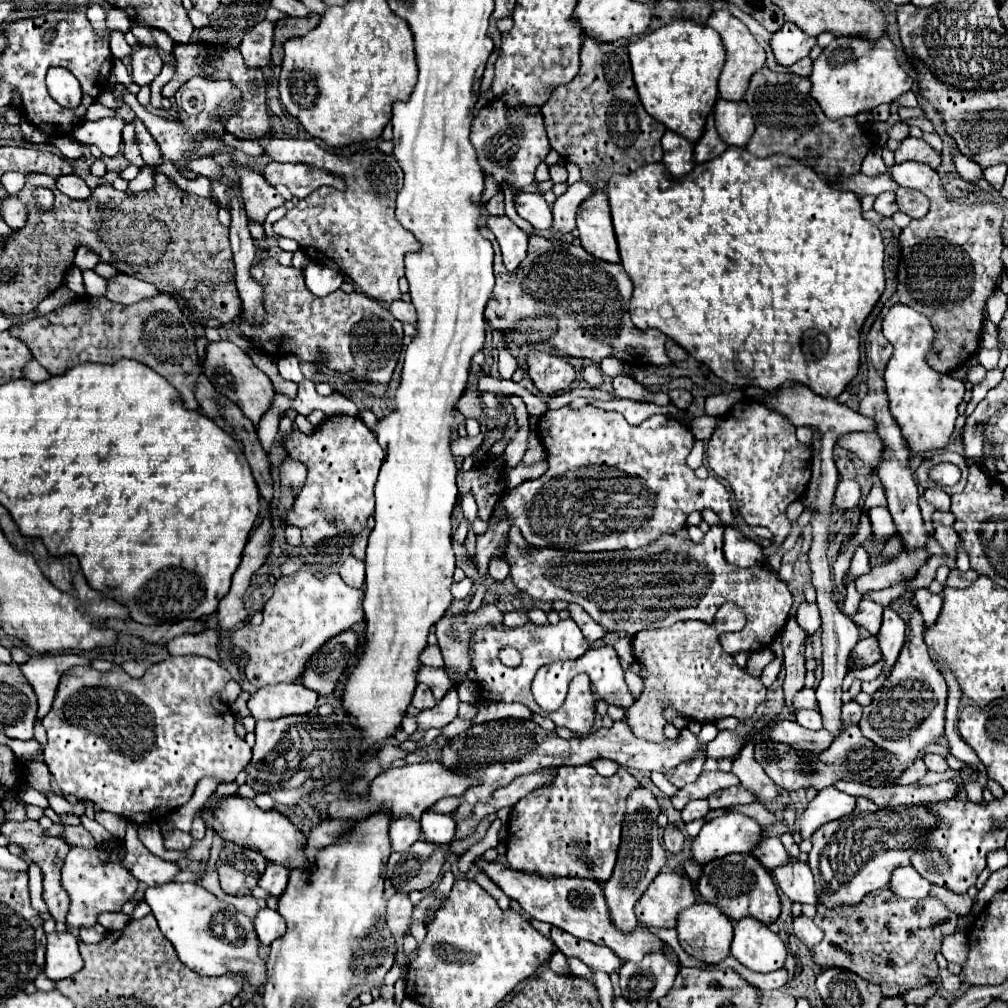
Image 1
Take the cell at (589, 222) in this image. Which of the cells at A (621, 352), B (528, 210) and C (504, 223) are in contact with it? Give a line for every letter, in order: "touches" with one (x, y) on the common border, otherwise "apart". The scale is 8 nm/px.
A: touches (597, 257)
B: apart
C: apart

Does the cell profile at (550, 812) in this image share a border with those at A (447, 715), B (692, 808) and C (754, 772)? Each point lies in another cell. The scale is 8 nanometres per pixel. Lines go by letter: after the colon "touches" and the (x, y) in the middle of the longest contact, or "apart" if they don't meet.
A: apart
B: apart
C: apart

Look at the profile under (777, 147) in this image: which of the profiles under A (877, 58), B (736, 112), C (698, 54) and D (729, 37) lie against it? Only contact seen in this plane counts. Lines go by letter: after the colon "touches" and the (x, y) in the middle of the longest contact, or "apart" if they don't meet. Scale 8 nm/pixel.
A: touches (821, 108)
B: touches (752, 119)
C: apart
D: touches (749, 80)

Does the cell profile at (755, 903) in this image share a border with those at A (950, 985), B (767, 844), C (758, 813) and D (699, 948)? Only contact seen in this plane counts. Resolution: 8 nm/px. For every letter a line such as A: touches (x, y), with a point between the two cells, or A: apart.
A: apart
B: touches (759, 861)
C: apart
D: touches (717, 908)

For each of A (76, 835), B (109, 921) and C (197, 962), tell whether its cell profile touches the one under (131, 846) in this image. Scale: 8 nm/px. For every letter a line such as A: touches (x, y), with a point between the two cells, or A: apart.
A: apart
B: apart
C: touches (160, 884)

